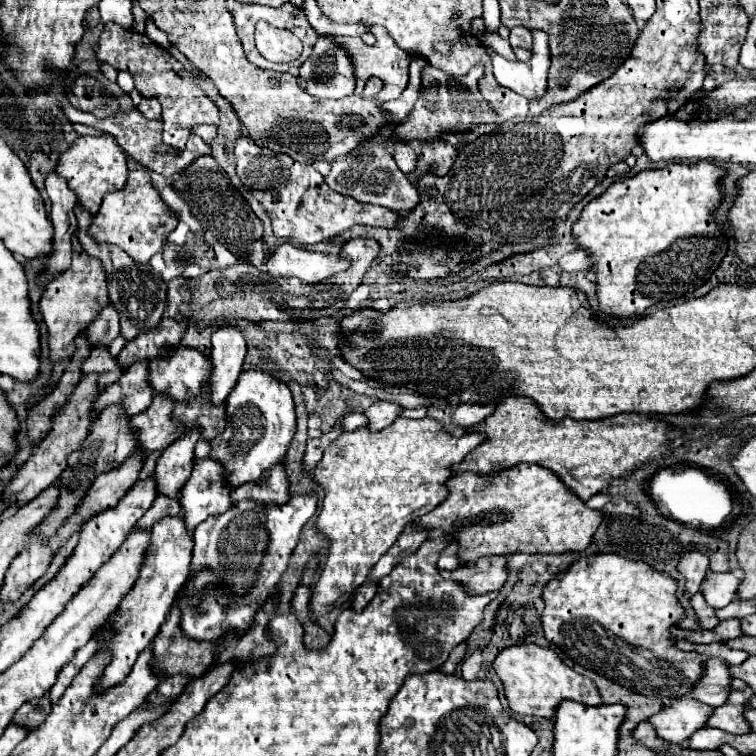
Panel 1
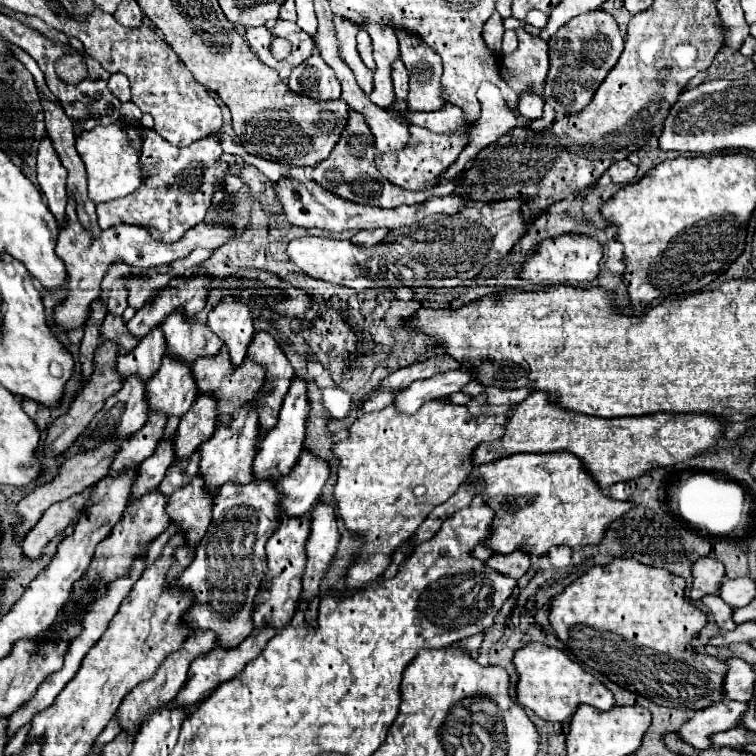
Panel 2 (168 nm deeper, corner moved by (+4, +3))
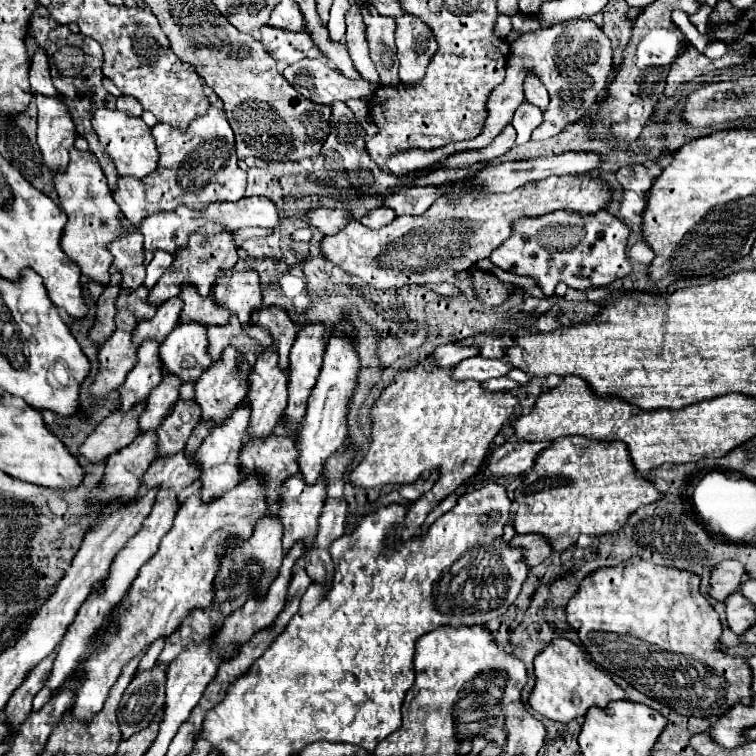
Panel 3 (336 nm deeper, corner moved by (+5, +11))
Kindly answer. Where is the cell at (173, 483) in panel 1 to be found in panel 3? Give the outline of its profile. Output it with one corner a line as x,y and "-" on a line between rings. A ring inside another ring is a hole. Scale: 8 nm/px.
226,348
226,356
222,356
222,360
218,360
218,364
212,364
208,368
208,372
204,372
200,376
200,380
196,382
196,390
194,390
194,402
202,410
200,422
212,420
218,426
236,410
238,404
242,404
244,394
246,394
244,382
246,382
250,368
252,366
242,356
238,356
238,352
234,348

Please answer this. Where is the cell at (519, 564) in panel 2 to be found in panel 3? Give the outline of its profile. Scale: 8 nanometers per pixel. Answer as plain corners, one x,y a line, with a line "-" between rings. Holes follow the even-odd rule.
520,534
520,542
510,542
510,546
522,548
524,564
530,566
538,566
542,560
546,560
552,554
548,542
538,534

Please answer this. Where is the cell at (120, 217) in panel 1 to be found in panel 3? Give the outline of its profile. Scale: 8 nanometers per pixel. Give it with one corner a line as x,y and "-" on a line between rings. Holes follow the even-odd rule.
210,106
210,112
198,120
192,120
186,130
158,122
152,128
152,136
160,154
158,168
144,178
120,178
114,190
114,200
122,208
128,222
138,224
146,216
172,212
176,206
204,210
214,202
234,202
244,196
246,172
238,168
234,134
224,110

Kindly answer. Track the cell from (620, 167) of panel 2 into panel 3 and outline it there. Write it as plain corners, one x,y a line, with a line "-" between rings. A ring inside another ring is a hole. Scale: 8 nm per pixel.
632,164
632,166
622,166
616,172
616,180
624,190
634,190
638,196
646,198
646,192
650,190
654,178
642,164

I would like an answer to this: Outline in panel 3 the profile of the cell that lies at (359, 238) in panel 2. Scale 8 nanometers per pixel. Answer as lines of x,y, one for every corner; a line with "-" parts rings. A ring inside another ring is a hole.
374,208
370,214
362,216
360,222
362,222
366,228
376,230
376,228
382,228
382,226
390,224
394,218
396,218
396,214
394,214
390,208

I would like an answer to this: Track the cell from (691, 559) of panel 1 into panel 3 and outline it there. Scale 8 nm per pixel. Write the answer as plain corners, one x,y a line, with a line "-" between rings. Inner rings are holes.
722,560
712,568
708,594
722,602
728,594
738,590
738,584
742,582
744,574
744,566
738,560

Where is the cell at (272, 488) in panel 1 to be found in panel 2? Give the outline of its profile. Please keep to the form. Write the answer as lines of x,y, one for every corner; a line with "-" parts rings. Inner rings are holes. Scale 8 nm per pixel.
295,376
293,382
291,382
291,388
289,388
289,392
283,400
279,420
277,420
275,428
271,428
265,434
265,438
259,446
259,454
255,456
255,462
253,462
255,478
273,478
273,480
277,480
293,468
293,464
295,464
295,460
297,460
297,456
301,454
301,448
303,448
305,422
307,422
309,410
311,410
311,406
309,406
309,398
307,398
307,382
299,376

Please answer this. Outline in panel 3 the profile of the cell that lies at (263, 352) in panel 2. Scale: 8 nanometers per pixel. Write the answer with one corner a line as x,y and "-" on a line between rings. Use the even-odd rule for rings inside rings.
268,306
268,308
254,312
252,324
270,332
274,346
278,348
278,356
280,356
278,366
282,370
286,370
288,368
288,356
290,356
290,350
292,350
292,344
296,340
296,332
298,332
296,326
292,324
292,320
288,318
288,314
282,308

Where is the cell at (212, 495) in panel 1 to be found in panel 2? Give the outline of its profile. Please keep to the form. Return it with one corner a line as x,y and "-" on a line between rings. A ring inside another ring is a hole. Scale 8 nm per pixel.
247,402
247,404
243,404
243,408
239,408
239,412
231,414
229,424
221,424
217,428
215,436
211,440
207,440
205,444
201,444
201,448
199,448
199,454
201,454
199,472
205,478
205,484
209,490
217,490
219,486
223,486
229,480
237,480
241,484
251,482
251,478
253,478
251,464
257,454
257,438
259,438
259,416
257,416
255,408
251,408
251,402

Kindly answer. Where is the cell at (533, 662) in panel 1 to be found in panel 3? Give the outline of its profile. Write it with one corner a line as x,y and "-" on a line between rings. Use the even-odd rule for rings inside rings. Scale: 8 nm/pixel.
558,638
550,642
536,658
534,658
534,674
536,686
530,692
530,706
556,722
570,722
574,718
582,718
590,706
606,708
612,700
624,700
626,692
604,672
600,670
586,652
582,652
576,644
566,638

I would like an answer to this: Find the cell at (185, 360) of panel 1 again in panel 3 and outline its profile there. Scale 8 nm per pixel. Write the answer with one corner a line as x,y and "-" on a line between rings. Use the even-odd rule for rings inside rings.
184,286
180,292
180,298
184,302
180,312
180,322
198,322
202,326
224,326
228,322
228,316
224,308
218,308
210,296
200,296
194,286

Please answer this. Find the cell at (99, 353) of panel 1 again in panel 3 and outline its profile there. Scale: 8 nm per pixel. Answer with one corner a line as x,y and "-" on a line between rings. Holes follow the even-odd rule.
142,286
134,292
120,292
120,296
116,298
116,308
118,310
130,310
138,322
148,320
150,316
154,316
156,308
150,308
146,304
146,292
148,290

